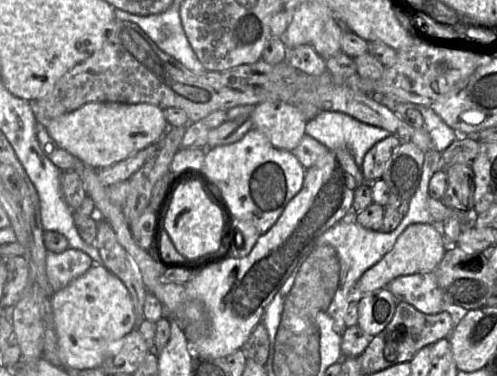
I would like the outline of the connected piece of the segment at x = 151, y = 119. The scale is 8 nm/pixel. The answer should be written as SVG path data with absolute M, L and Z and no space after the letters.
M90 102L45 121L45 126L61 148L92 168L105 168L157 143L164 135L167 120L164 111L151 104Z

